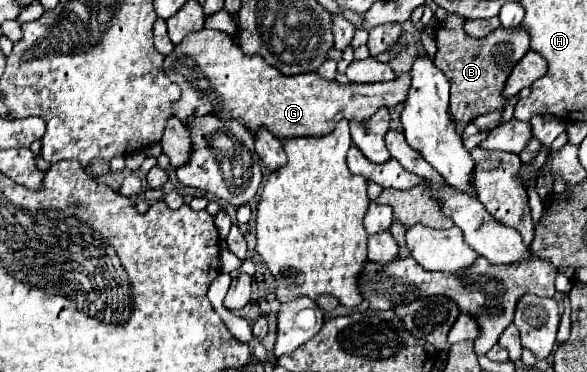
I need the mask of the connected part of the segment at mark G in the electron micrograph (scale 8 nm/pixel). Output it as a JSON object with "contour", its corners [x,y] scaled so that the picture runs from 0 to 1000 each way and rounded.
{"contour":[[[354,75],[320,91],[296,140],[279,156],[279,188],[310,237],[307,269],[296,274],[296,306],[310,328],[351,306],[378,312],[382,323],[395,312],[405,317],[429,366],[443,344],[453,344],[474,376],[508,366],[545,371],[562,360],[579,323],[624,328],[644,290],[668,290],[692,274],[692,242],[698,242],[695,199],[637,226],[576,226],[545,210],[538,194],[484,204],[467,177],[453,172],[443,145],[422,151],[399,102]]]}

